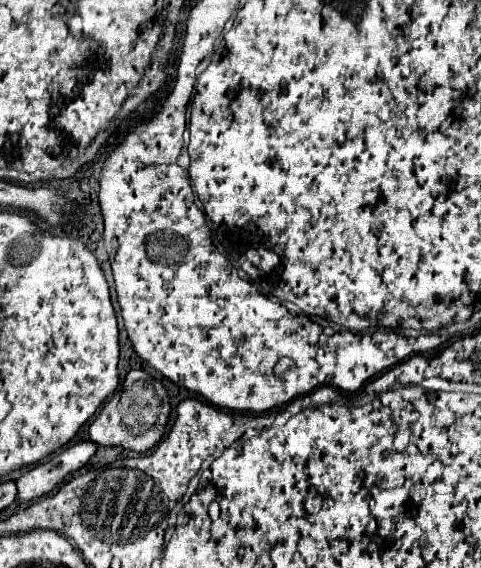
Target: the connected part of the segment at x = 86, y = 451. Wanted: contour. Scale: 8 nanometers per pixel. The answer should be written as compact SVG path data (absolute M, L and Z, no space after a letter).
M90 439L78 441L74 445L66 445L58 449L46 463L28 469L18 481L18 499L32 501L46 493L50 493L56 485L60 485L72 471L78 471L88 463L88 459L96 453L98 445Z

